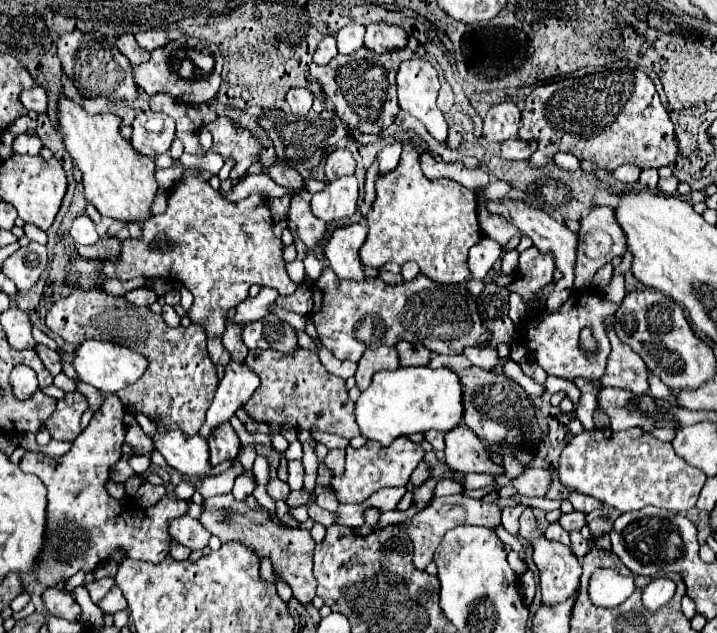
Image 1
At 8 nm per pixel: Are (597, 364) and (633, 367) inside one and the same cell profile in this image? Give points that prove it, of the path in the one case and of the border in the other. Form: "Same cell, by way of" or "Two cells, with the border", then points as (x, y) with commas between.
Two cells, with the border (600, 381), (600, 378), (605, 374), (608, 356), (611, 352), (607, 330), (603, 323), (608, 316), (613, 315)

